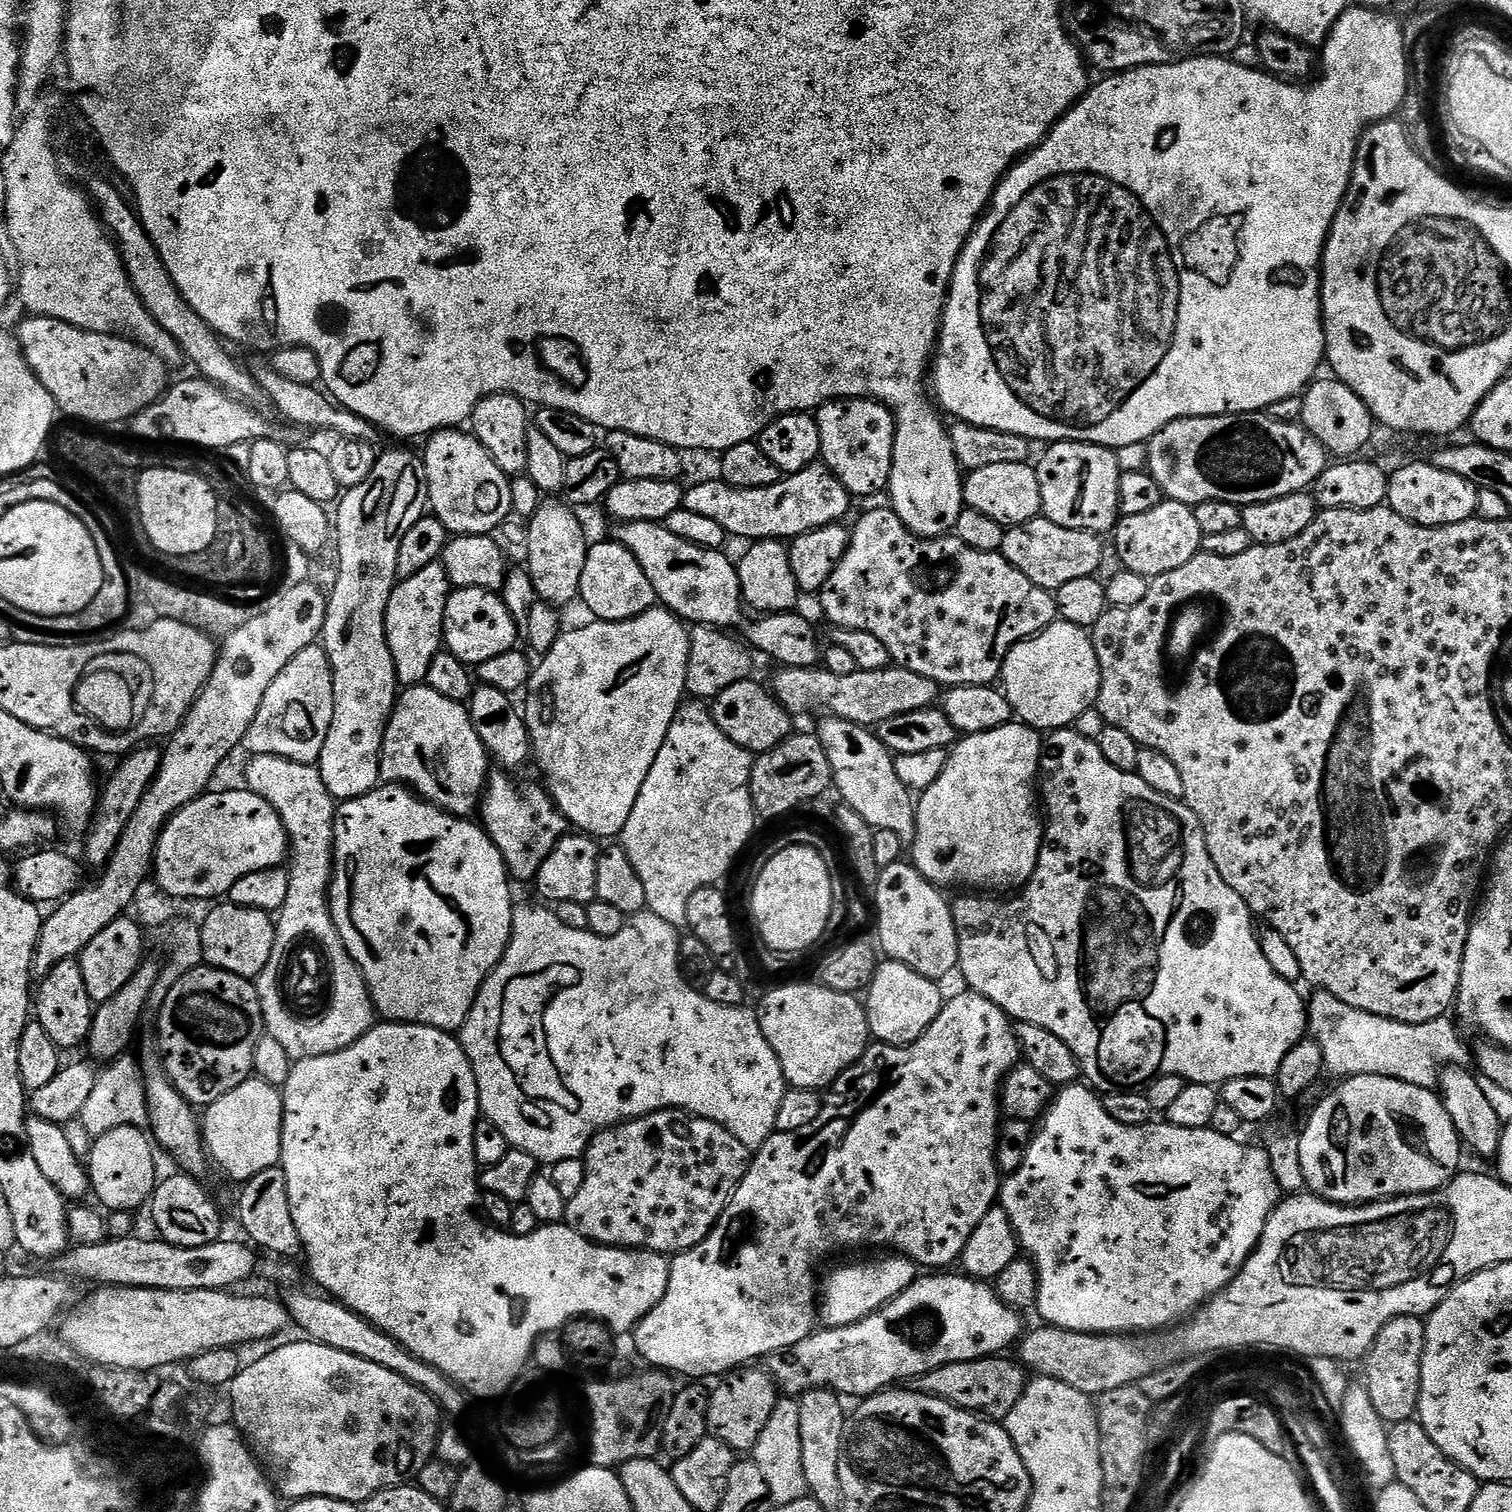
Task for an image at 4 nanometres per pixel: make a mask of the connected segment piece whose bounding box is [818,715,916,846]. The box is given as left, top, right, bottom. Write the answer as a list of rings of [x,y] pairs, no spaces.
[[[825,715],[821,720],[824,721],[820,724],[818,735],[832,767],[835,791],[840,791],[844,799],[841,801],[847,807],[858,810],[858,814],[862,814],[874,830],[890,830],[902,838],[905,846],[911,845],[916,836],[916,804],[913,793],[902,786],[902,778],[898,778],[893,753],[888,751],[871,727],[846,722],[837,716]]]

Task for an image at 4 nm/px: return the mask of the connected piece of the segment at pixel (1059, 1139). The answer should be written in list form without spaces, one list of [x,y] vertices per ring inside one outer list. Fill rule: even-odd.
[[[1080,1082],[1061,1087],[1053,1095],[1052,1105],[1035,1129],[1022,1166],[1018,1166],[1016,1173],[1003,1181],[998,1204],[1006,1210],[1014,1226],[1019,1247],[1029,1252],[1025,1253],[1036,1265],[1040,1283],[1036,1308],[1045,1325],[1075,1332],[1093,1332],[1096,1336],[1156,1334],[1154,1332],[1159,1328],[1171,1329],[1177,1322],[1191,1317],[1197,1308],[1203,1308],[1212,1297],[1224,1291],[1258,1246],[1270,1214],[1280,1205],[1282,1199],[1282,1191],[1274,1178],[1267,1151],[1263,1147],[1255,1148],[1252,1144],[1243,1144],[1243,1139],[1235,1136],[1218,1134],[1210,1126],[1190,1130],[1167,1122],[1156,1123],[1122,1126],[1122,1122],[1117,1122],[1110,1118],[1110,1114],[1106,1114],[1103,1099],[1091,1087]]]

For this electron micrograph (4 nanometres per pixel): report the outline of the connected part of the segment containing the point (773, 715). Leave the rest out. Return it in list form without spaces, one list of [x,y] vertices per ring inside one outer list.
[[[749,678],[742,682],[734,682],[734,686],[726,686],[722,694],[711,701],[710,711],[718,730],[730,738],[738,746],[753,754],[769,752],[774,746],[793,735],[793,717],[785,712],[767,691],[764,692],[755,684],[755,679]]]

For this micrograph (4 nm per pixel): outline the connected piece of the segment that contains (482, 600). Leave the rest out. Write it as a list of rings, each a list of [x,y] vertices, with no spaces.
[[[457,588],[449,591],[444,615],[443,647],[463,664],[479,666],[506,654],[517,647],[518,637],[514,618],[506,606],[503,595],[481,588]]]

